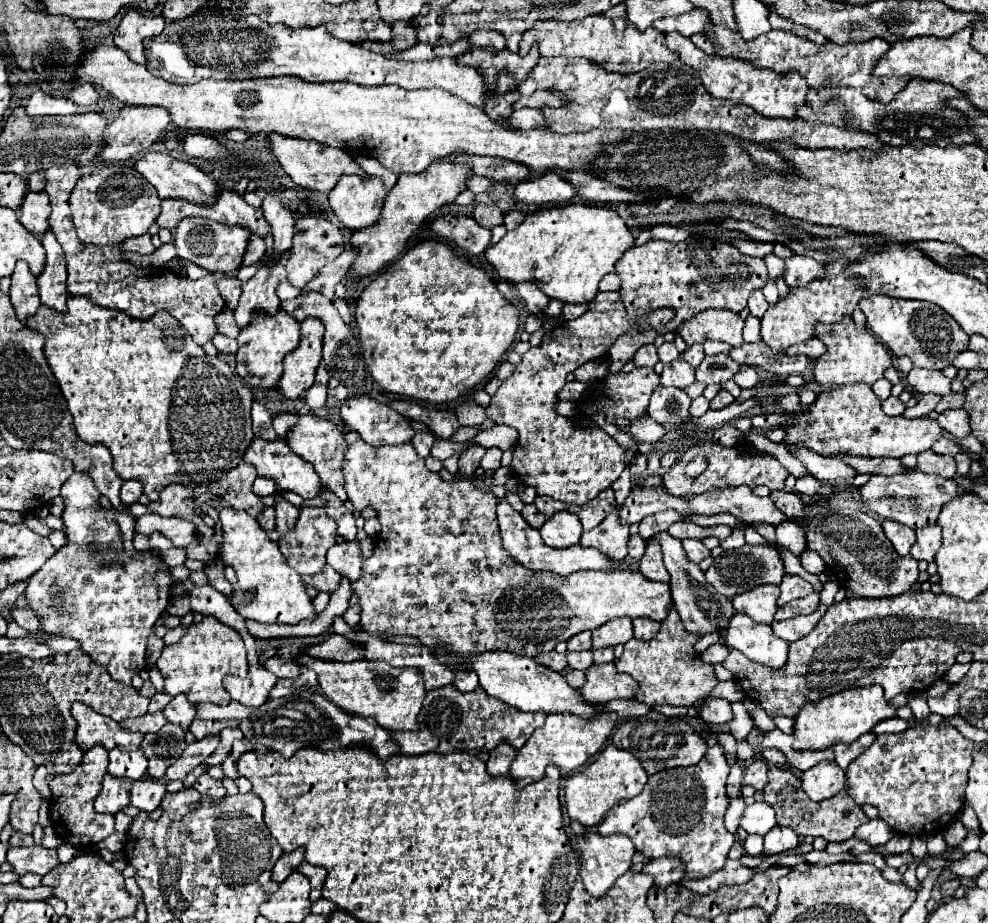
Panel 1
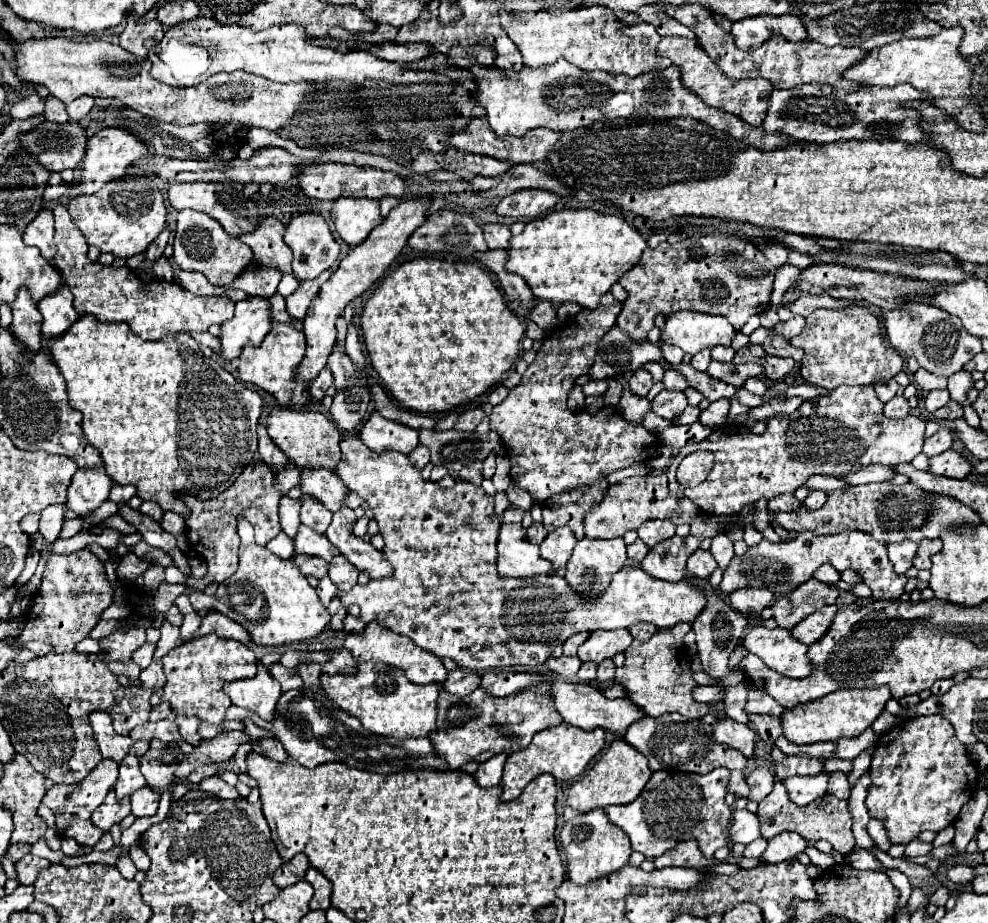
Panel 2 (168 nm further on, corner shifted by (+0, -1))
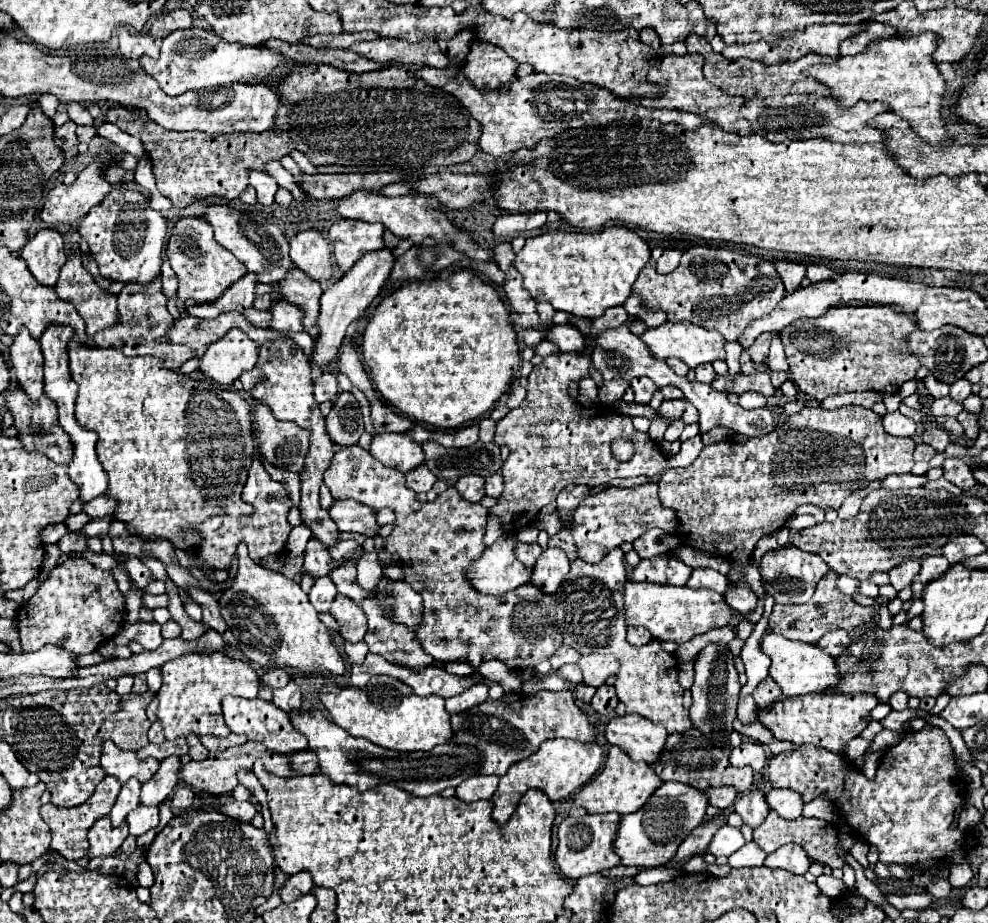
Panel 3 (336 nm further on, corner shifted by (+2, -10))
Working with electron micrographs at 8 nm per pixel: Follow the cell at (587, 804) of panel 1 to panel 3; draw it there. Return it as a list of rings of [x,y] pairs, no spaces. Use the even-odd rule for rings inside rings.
[[[610,746],[604,770],[576,794],[574,804],[584,806],[590,814],[618,812],[624,816],[640,810],[646,804],[646,800],[654,794],[654,790],[658,790],[658,786],[662,784],[664,780],[660,780],[650,766],[646,766],[644,762],[632,762],[624,750],[620,750],[618,746]]]

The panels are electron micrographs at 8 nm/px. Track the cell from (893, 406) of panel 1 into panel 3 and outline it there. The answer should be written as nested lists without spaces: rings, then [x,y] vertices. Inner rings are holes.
[[[898,410],[892,412],[892,414],[886,414],[882,418],[884,422],[884,430],[890,434],[890,436],[914,436],[914,430],[916,430],[916,424],[914,420],[906,418],[904,414],[900,414]]]

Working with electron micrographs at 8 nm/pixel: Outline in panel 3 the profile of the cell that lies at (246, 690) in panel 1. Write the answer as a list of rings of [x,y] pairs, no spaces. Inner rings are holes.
[[[226,696],[222,700],[222,712],[224,712],[224,720],[226,720],[228,728],[234,734],[246,734],[248,740],[258,740],[274,752],[294,754],[294,752],[306,750],[306,746],[308,746],[308,740],[292,726],[290,716],[286,712],[278,710],[274,704],[264,702],[260,698],[246,700],[246,698],[236,698],[236,696]]]

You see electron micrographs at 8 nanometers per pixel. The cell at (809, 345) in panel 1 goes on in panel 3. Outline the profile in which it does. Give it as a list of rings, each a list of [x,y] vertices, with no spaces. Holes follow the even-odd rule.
[[[760,334],[756,338],[756,342],[746,350],[750,354],[750,360],[760,364],[764,362],[764,358],[768,356],[768,348],[770,348],[770,340],[772,340],[772,334]]]

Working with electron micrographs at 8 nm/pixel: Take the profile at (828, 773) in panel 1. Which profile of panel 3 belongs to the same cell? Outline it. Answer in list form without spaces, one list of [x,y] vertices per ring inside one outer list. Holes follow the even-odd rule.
[[[774,788],[766,792],[766,802],[768,802],[770,810],[778,812],[786,820],[800,818],[802,806],[804,806],[802,798],[796,792],[792,792],[792,790],[774,790]]]

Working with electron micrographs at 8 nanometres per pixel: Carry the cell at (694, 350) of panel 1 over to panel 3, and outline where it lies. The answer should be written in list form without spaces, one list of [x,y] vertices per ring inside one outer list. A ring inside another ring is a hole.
[[[702,364],[702,366],[694,368],[694,372],[696,372],[696,380],[704,382],[704,384],[712,384],[712,380],[716,378],[712,364]]]

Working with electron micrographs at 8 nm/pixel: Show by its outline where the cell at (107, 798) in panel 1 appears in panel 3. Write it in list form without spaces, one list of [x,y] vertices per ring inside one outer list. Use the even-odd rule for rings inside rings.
[[[102,818],[98,820],[90,830],[88,830],[88,842],[90,842],[90,850],[88,850],[88,858],[96,858],[96,856],[112,856],[118,852],[118,848],[122,846],[122,842],[128,836],[128,828],[126,824],[122,824],[120,828],[112,828],[110,818]]]

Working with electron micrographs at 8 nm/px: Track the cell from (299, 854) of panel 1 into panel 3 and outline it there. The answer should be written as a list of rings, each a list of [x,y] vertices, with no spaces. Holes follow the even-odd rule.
[[[298,872],[298,874],[294,874],[294,876],[286,882],[286,886],[280,890],[280,898],[282,898],[282,902],[294,902],[294,900],[298,900],[300,896],[308,894],[312,888],[314,888],[314,882],[312,882],[310,874],[308,874],[308,872]]]

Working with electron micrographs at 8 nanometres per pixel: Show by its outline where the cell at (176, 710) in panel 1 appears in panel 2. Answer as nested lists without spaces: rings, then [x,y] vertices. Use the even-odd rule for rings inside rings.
[[[176,715],[176,723],[178,723],[178,731],[182,735],[182,741],[188,741],[190,745],[198,745],[200,743],[200,735],[198,735],[200,719],[198,717]]]

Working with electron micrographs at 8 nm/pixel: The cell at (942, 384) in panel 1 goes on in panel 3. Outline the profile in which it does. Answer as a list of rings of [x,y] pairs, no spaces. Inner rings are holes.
[[[928,374],[928,376],[924,378],[924,386],[930,390],[930,394],[932,394],[934,398],[948,396],[948,392],[950,392],[950,386],[948,386],[948,384],[942,384],[938,378],[934,378],[934,374]]]

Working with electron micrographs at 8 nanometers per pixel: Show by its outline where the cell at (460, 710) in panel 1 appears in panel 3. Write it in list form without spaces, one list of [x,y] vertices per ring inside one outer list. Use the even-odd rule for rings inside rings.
[[[522,692],[504,694],[500,700],[488,698],[482,706],[468,710],[466,714],[452,716],[454,738],[452,742],[470,742],[476,744],[484,754],[484,764],[480,768],[482,774],[504,776],[508,768],[530,754],[534,754],[542,742],[552,738],[570,738],[578,742],[594,742],[596,728],[586,716],[586,712],[576,704],[572,692],[538,692],[536,696],[528,696]]]

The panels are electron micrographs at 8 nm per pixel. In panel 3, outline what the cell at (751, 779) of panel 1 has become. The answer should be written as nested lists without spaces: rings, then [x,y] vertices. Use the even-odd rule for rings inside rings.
[[[752,790],[752,792],[746,792],[744,796],[738,798],[734,812],[740,814],[744,824],[748,824],[752,830],[756,830],[766,820],[770,808],[766,806],[764,794],[758,790]]]

